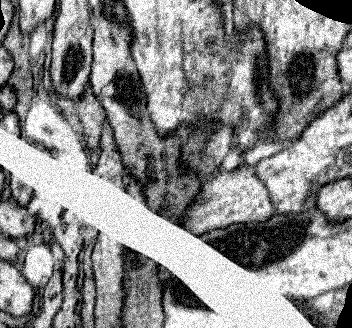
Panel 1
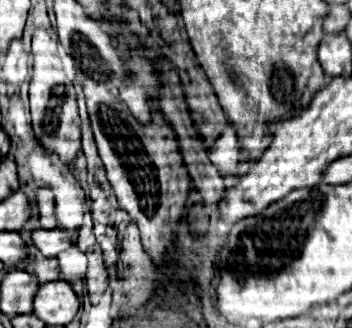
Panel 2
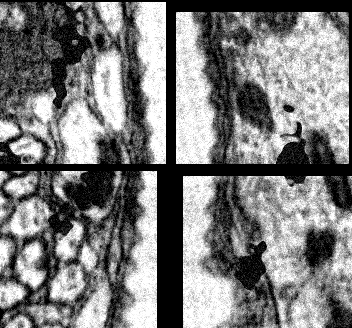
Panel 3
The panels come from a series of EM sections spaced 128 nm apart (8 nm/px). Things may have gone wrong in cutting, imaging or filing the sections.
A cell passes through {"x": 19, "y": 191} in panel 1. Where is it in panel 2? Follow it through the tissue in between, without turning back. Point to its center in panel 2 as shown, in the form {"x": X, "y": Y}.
{"x": 47, "y": 203}

